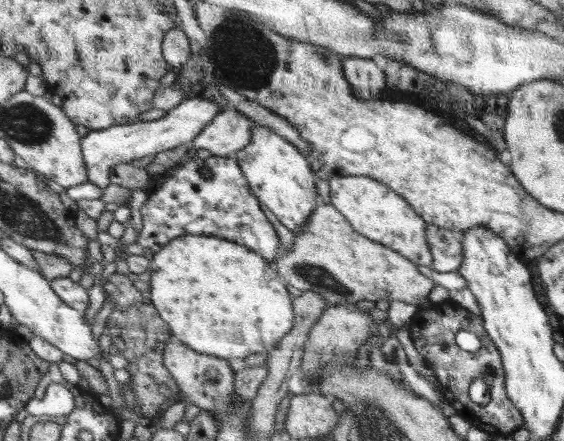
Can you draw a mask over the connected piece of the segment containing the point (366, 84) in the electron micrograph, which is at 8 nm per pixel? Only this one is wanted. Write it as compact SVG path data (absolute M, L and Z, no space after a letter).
M348 57L345 61L346 78L356 97L371 101L379 96L385 86L385 74L373 64L373 60L361 57Z

